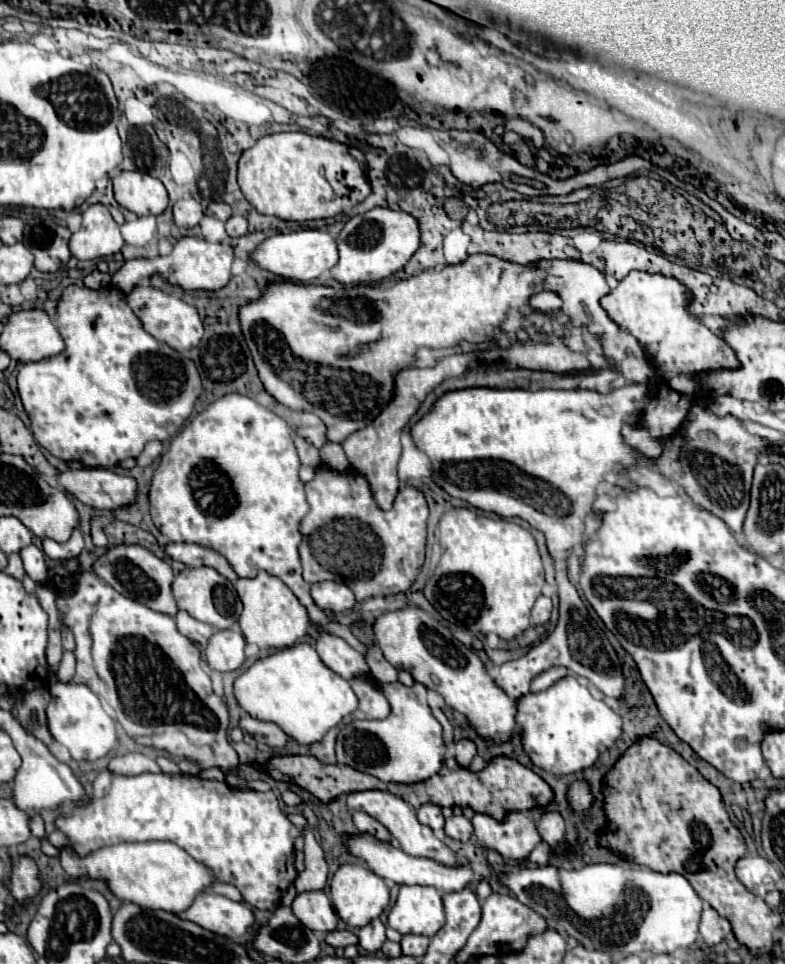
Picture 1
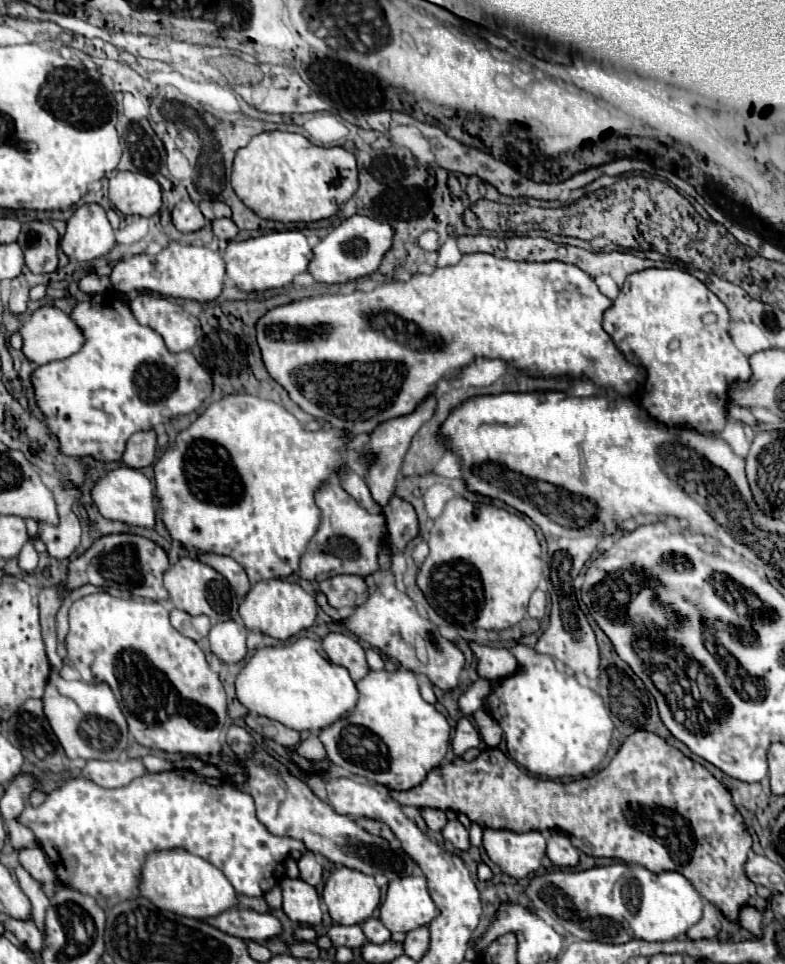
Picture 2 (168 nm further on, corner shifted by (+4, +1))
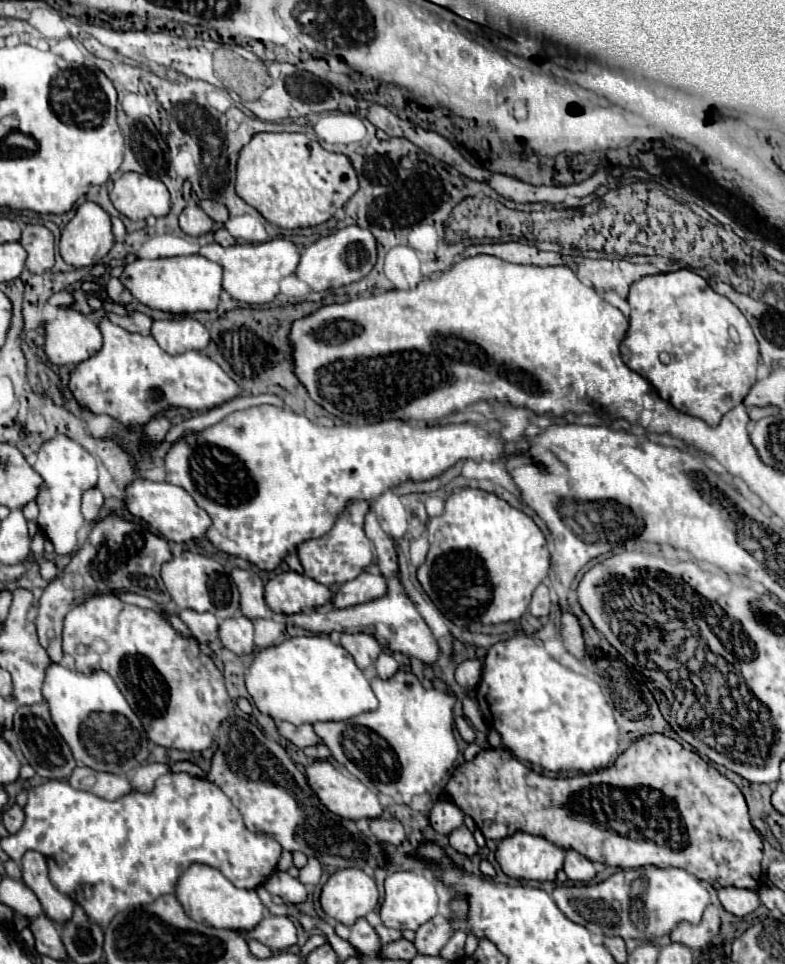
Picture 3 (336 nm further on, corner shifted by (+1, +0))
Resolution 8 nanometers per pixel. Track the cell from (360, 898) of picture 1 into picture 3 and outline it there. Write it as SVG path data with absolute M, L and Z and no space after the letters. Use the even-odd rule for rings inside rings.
M338 870L324 884L320 904L330 918L342 924L354 924L378 906L378 888L364 870Z

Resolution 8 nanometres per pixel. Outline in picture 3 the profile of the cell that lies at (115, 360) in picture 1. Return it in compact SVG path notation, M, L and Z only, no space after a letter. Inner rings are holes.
M102 318L96 322L104 338L102 350L70 370L68 388L78 406L96 416L110 416L128 428L146 424L166 408L210 410L238 394L238 384L210 358L200 352L180 356L166 354L152 336L128 332Z

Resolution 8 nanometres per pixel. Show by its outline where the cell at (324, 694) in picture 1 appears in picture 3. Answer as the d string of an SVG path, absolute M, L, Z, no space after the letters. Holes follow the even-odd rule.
M328 634L290 638L278 646L264 648L246 674L246 688L262 714L272 716L276 722L286 720L296 726L348 720L362 710L374 710L378 706L368 676Z

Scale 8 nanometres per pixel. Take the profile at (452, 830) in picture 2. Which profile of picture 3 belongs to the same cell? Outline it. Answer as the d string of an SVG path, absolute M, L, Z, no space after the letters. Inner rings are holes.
M462 824L462 826L458 826L456 830L452 830L452 832L450 832L450 836L448 836L448 840L450 840L450 846L452 846L456 852L460 852L460 854L474 856L474 854L478 852L476 840L474 840L472 832L470 832L464 824Z

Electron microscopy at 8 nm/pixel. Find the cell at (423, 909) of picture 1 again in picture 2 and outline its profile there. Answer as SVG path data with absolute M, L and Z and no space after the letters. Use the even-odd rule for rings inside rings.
M415 875L389 881L389 889L379 911L379 919L389 931L403 933L429 925L439 915L439 909L427 891L425 877Z

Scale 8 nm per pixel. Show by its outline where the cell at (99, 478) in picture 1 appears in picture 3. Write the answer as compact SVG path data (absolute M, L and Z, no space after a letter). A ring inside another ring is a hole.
M136 478L126 486L126 498L124 498L126 510L148 522L162 538L172 542L188 542L192 538L204 538L208 526L212 524L210 516L196 506L196 502L182 490L180 486L168 484L168 482L152 482L146 478Z

